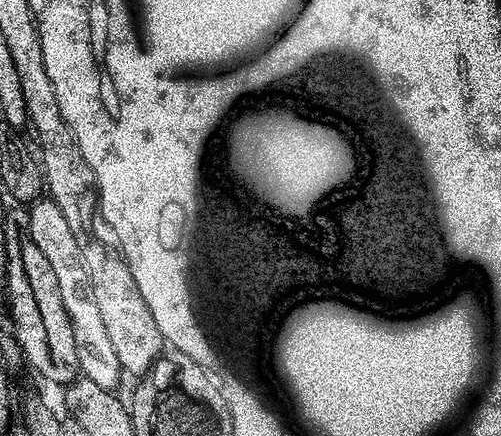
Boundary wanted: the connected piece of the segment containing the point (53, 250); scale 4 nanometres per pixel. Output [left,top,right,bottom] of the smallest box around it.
[26,196,122,391]

